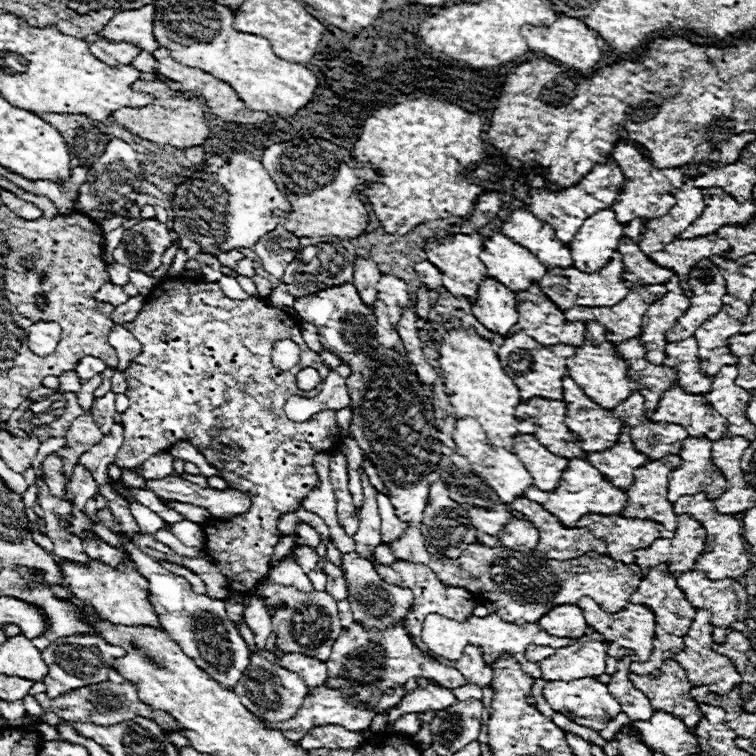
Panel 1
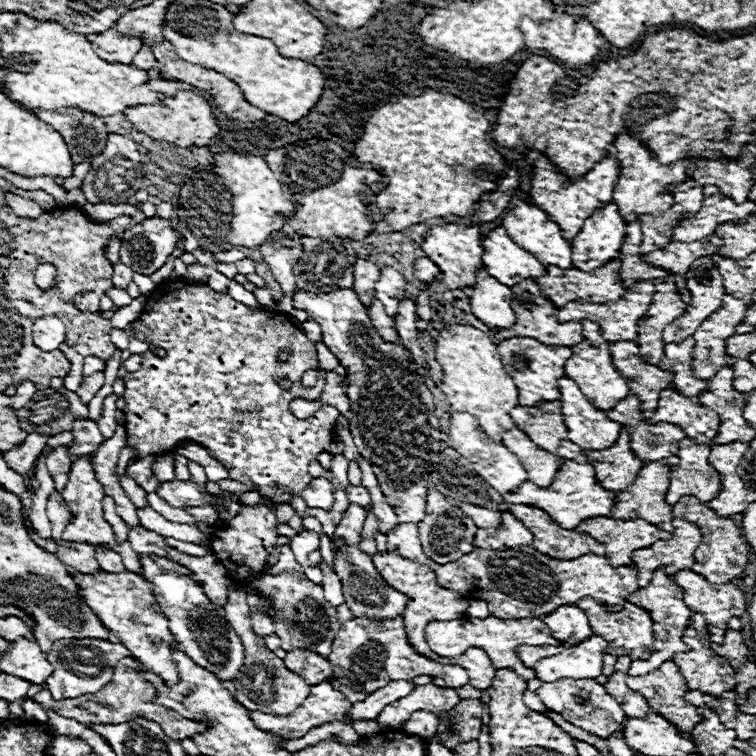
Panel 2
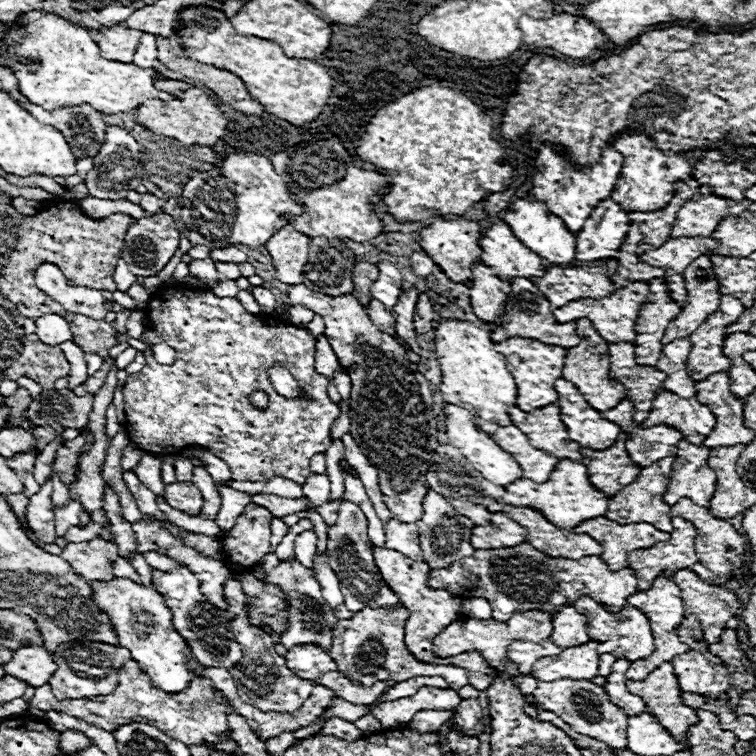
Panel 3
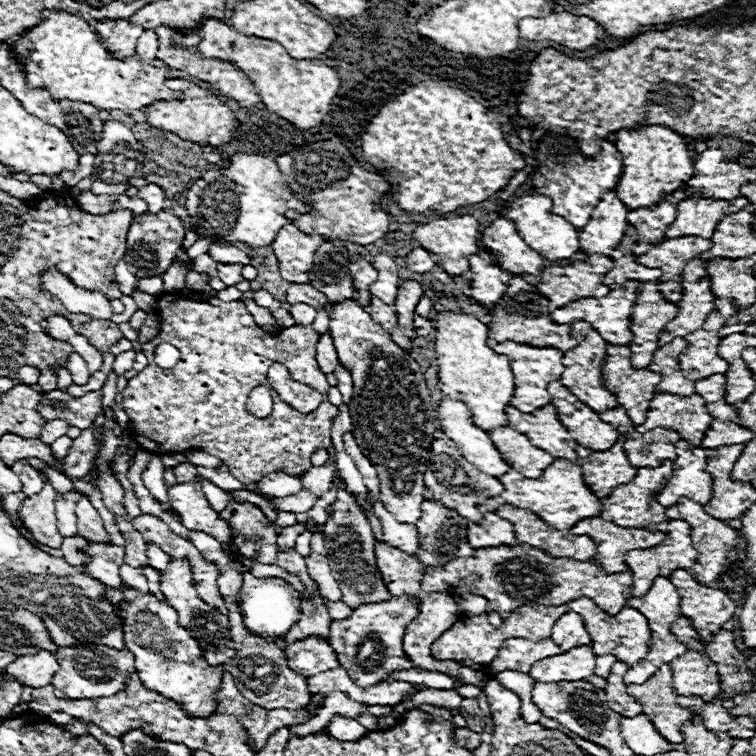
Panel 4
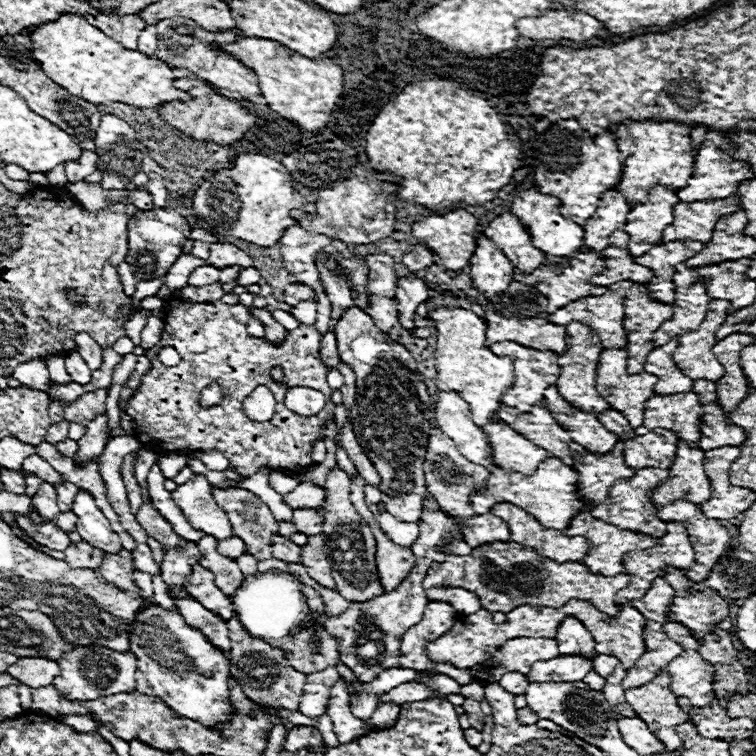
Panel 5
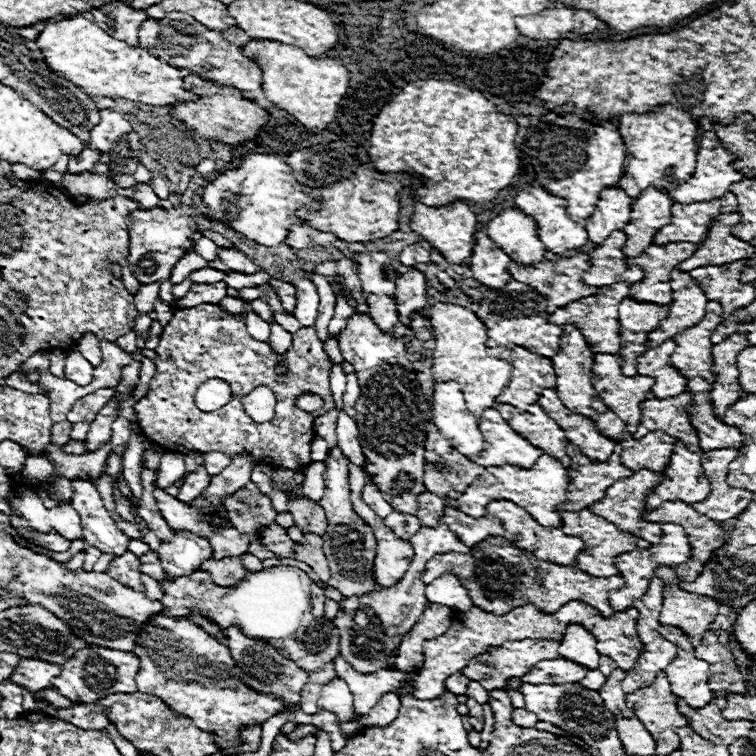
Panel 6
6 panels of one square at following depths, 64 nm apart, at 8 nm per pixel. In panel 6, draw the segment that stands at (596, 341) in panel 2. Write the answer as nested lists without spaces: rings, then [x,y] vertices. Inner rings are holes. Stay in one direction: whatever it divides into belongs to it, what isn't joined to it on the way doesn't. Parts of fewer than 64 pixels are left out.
[[[572,324],[562,326],[563,334],[560,339],[560,350],[552,358],[553,367],[557,376],[556,394],[560,396],[560,400],[564,400],[564,404],[568,404],[568,408],[572,408],[572,412],[580,412],[582,416],[592,418],[596,412],[604,412],[606,404],[598,398],[598,394],[592,388],[590,376],[592,376],[592,364],[594,364],[594,352],[588,348],[584,336],[580,334],[580,330]]]

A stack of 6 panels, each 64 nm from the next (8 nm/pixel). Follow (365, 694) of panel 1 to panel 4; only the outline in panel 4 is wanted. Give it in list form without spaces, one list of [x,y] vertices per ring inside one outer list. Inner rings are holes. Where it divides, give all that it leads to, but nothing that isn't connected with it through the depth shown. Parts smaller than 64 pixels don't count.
[[[392,596],[392,600],[382,600],[376,604],[364,604],[354,608],[344,620],[332,620],[330,624],[330,644],[336,650],[340,666],[348,676],[360,686],[372,686],[384,680],[394,670],[414,668],[402,650],[402,638],[406,626],[418,616],[420,600],[410,596]]]

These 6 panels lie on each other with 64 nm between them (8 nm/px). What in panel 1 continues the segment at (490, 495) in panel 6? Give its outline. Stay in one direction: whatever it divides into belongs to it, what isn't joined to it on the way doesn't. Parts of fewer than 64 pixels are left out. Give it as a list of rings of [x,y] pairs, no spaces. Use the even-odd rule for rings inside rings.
[[[572,458],[568,462],[568,468],[564,468],[564,476],[560,478],[558,488],[554,488],[552,492],[544,492],[544,490],[538,490],[536,486],[532,486],[532,488],[528,488],[528,492],[524,492],[522,498],[528,498],[528,500],[540,504],[544,510],[552,512],[568,528],[574,528],[576,522],[586,514],[604,514],[604,516],[618,514],[626,504],[624,490],[614,488],[610,482],[606,482],[602,478],[602,474],[590,462],[580,460],[580,458]]]

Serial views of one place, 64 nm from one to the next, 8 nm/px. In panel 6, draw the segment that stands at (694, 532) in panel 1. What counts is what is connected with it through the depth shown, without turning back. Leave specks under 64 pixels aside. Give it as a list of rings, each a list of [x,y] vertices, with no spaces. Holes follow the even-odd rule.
[[[674,522],[664,524],[662,538],[660,538],[658,544],[652,544],[652,546],[646,548],[646,550],[624,552],[624,554],[620,554],[620,556],[614,560],[620,576],[624,578],[624,588],[612,592],[612,596],[610,596],[610,606],[614,608],[614,612],[622,612],[622,610],[630,608],[636,598],[642,598],[642,596],[644,596],[650,580],[654,578],[654,570],[656,570],[658,566],[672,566],[672,568],[676,568],[678,564],[682,564],[682,562],[686,562],[686,560],[690,560],[690,544],[688,544],[688,536],[684,534],[684,528],[682,528],[680,524],[674,524]]]

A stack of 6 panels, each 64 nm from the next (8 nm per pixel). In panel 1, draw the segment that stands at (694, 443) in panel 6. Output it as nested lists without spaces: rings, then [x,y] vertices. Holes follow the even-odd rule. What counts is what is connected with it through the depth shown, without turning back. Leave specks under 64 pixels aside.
[[[680,386],[664,392],[650,420],[680,424],[690,436],[706,436],[708,440],[718,440],[726,432],[726,420],[704,402],[704,396],[686,394]]]

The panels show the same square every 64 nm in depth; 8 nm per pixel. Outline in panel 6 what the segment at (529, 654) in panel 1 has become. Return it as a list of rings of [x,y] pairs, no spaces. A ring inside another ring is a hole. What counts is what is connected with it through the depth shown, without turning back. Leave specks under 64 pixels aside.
[[[512,640],[512,642],[504,642],[500,648],[488,648],[488,652],[472,658],[464,672],[470,680],[476,680],[480,682],[488,692],[490,690],[506,690],[510,700],[512,700],[512,706],[518,708],[518,706],[524,706],[524,698],[520,692],[514,692],[514,690],[508,690],[506,688],[506,682],[508,678],[514,678],[514,676],[524,676],[524,672],[528,672],[528,668],[540,660],[550,660],[550,658],[556,658],[558,656],[558,642],[556,640]]]

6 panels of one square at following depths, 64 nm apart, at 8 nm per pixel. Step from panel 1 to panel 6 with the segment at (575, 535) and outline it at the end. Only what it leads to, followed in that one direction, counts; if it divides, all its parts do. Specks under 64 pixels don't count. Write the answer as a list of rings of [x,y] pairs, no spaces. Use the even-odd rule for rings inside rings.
[[[492,500],[486,508],[486,514],[490,516],[496,516],[502,526],[504,526],[504,538],[510,540],[516,548],[520,550],[526,550],[526,552],[532,552],[534,556],[538,556],[540,560],[548,560],[548,562],[554,562],[554,564],[560,564],[560,566],[566,566],[566,564],[572,564],[576,560],[576,556],[582,552],[584,548],[584,542],[578,538],[578,536],[568,536],[564,534],[560,528],[546,528],[546,526],[540,526],[524,508],[520,508],[518,504],[512,504],[510,500]]]

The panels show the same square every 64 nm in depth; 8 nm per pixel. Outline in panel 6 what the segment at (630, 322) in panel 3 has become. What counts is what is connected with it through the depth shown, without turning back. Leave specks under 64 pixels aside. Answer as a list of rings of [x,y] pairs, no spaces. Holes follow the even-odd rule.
[[[614,284],[610,288],[600,288],[598,294],[588,296],[588,298],[580,298],[576,302],[566,304],[564,308],[558,308],[556,312],[552,312],[548,316],[550,324],[574,324],[580,328],[580,332],[584,334],[588,346],[592,348],[592,352],[600,354],[600,352],[612,352],[616,354],[620,350],[620,336],[618,336],[618,304],[620,300],[624,300],[628,294],[628,286],[626,284]]]

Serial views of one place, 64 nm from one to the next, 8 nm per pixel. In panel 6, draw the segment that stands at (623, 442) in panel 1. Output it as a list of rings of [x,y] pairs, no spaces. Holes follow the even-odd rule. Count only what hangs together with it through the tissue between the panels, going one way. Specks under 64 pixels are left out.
[[[568,444],[566,452],[572,458],[568,469],[571,478],[566,502],[560,504],[558,510],[578,512],[582,508],[588,508],[590,504],[602,500],[606,488],[610,488],[616,480],[632,476],[632,470],[628,470],[620,460],[620,444],[614,448],[612,456],[606,462],[590,462],[574,444]]]

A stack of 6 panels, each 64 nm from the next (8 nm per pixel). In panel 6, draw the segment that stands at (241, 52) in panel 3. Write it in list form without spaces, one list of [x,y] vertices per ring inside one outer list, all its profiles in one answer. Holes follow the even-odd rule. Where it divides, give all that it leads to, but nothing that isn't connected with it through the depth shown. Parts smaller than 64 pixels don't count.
[[[252,40],[244,48],[244,54],[260,64],[264,94],[280,110],[292,114],[306,128],[324,130],[330,122],[336,120],[338,102],[346,96],[346,90],[350,86],[350,72],[338,60],[312,58],[306,56],[302,48],[268,40]]]

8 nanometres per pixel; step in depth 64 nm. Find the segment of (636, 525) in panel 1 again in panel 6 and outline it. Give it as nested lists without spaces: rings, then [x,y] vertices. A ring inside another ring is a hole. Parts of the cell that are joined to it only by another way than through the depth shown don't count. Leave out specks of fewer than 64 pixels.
[[[580,510],[580,512],[562,512],[562,530],[572,534],[572,536],[580,536],[584,540],[584,552],[580,552],[578,560],[570,566],[576,566],[584,572],[588,572],[590,576],[598,576],[598,578],[608,578],[608,576],[616,576],[618,570],[614,566],[614,558],[620,556],[622,552],[632,552],[636,548],[650,548],[650,542],[636,538],[628,532],[620,532],[614,524],[602,520],[600,516],[592,514],[590,510]]]

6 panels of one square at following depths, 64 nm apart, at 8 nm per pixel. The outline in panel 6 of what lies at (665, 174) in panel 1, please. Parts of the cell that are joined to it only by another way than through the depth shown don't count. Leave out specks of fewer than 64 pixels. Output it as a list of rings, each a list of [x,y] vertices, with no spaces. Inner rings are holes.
[[[660,106],[656,108],[654,112],[646,112],[646,114],[624,114],[620,116],[618,120],[618,132],[620,136],[624,138],[624,144],[626,144],[626,150],[628,150],[628,158],[626,158],[626,168],[624,168],[624,176],[620,178],[620,184],[618,188],[622,188],[630,198],[636,198],[640,196],[640,192],[648,186],[654,186],[654,188],[666,188],[668,182],[664,180],[664,172],[668,168],[674,168],[674,176],[678,180],[688,180],[692,176],[692,172],[696,170],[696,157],[698,148],[696,151],[695,134],[698,128],[697,119],[694,116],[690,116],[688,112],[680,110],[680,108],[672,108],[672,106]]]

